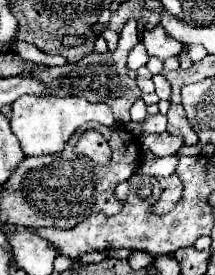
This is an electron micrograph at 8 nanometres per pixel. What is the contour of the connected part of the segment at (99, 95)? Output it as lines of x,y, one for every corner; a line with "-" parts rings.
128,19
118,41
118,49
114,53
92,53
84,57
78,63
68,63
62,67
48,67
48,69
38,69
32,71
32,75
38,75
48,89
52,91
50,95
76,95
76,97
86,97
92,103
106,103
112,107
112,113
116,115
116,121
120,125
130,123
130,105
140,97
140,89
136,87
136,81
128,77
128,67
126,67
126,57
128,51
138,43
138,31
136,31
136,21

